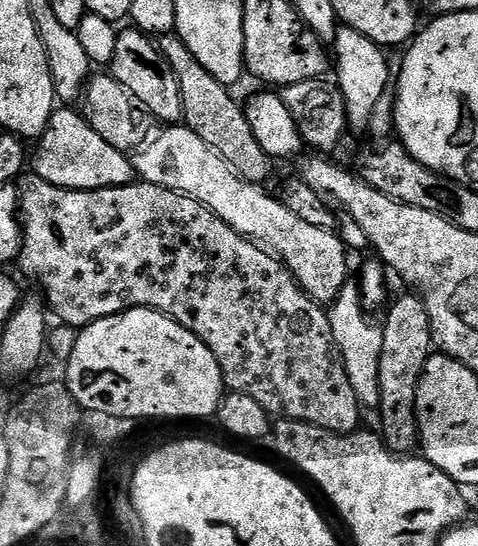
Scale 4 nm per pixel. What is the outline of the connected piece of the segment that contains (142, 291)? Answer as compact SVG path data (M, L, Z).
M24 173L19 176L18 186L20 189L20 217L24 225L24 240L18 266L24 275L40 282L39 290L50 308L51 314L69 323L75 329L83 329L89 323L105 319L111 315L123 315L125 311L135 307L148 307L152 311L160 311L168 315L178 325L190 329L210 353L218 361L222 369L225 388L229 392L237 391L246 397L254 397L262 409L266 409L269 416L283 417L302 421L314 425L318 429L332 431L336 435L351 435L361 426L360 414L362 408L358 397L354 397L354 389L350 386L350 377L346 377L344 362L340 359L340 351L334 345L334 333L330 333L330 321L328 312L321 304L316 303L298 285L298 281L290 273L290 269L281 259L276 258L271 251L263 248L258 243L253 243L245 235L239 235L222 217L218 217L206 205L194 201L189 195L181 191L171 191L165 187L159 187L153 183L133 181L118 188L100 188L93 191L75 191L72 188L59 188L44 181L35 173Z

